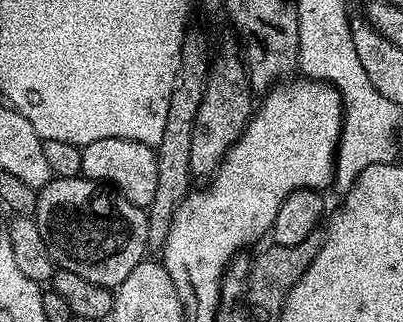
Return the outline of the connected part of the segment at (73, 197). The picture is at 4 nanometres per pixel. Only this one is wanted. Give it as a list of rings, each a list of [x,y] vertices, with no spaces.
[[[87,177],[53,178],[42,190],[37,191],[37,213],[35,217],[39,233],[43,235],[43,244],[47,244],[47,252],[51,252],[54,263],[56,263],[60,269],[66,270],[67,272],[75,272],[78,276],[83,276],[83,280],[91,280],[91,284],[116,288],[119,284],[123,284],[123,280],[127,280],[127,276],[131,276],[131,272],[134,268],[146,257],[149,244],[147,240],[148,213],[146,213],[142,207],[131,204],[123,195],[117,193],[116,190],[110,188],[108,185],[92,182],[92,180]]]

